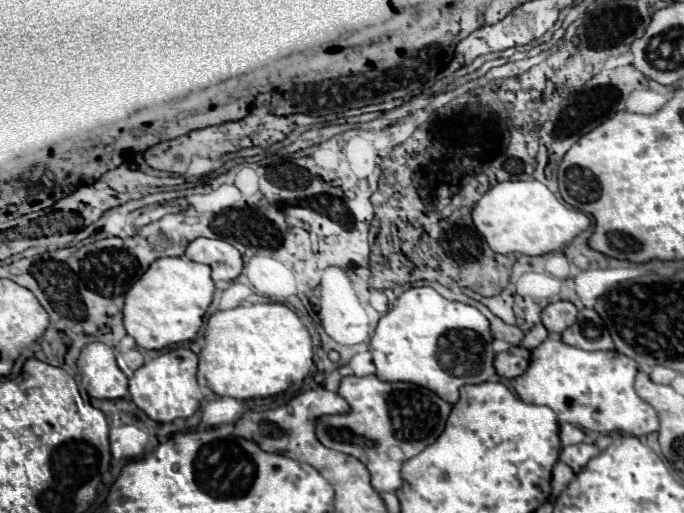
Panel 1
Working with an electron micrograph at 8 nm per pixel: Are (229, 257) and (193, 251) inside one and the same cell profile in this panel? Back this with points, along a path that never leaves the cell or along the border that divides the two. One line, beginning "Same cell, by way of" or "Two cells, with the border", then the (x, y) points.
Same cell, by way of (229, 256), (221, 246), (206, 242)

